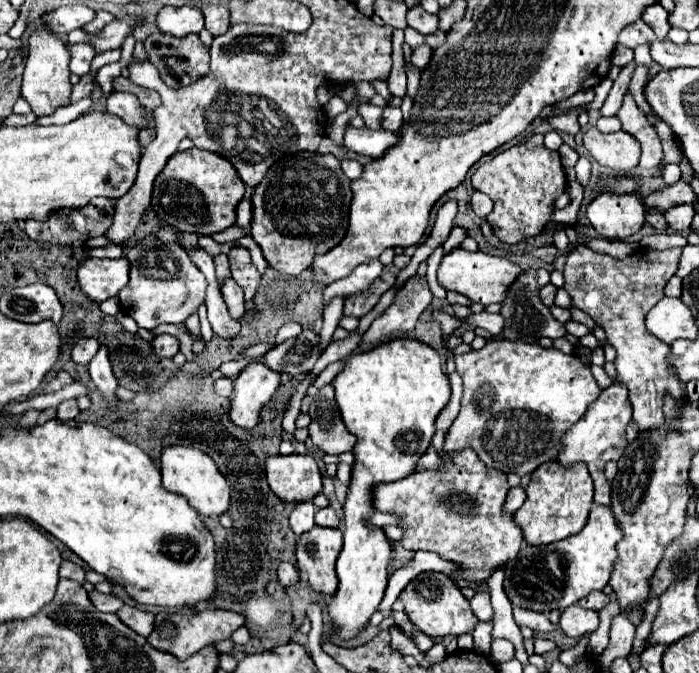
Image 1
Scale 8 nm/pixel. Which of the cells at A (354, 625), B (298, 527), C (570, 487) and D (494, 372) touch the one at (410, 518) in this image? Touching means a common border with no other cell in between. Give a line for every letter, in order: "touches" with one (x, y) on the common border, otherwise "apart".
A: touches (386, 482)
B: apart
C: touches (520, 528)
D: touches (478, 457)

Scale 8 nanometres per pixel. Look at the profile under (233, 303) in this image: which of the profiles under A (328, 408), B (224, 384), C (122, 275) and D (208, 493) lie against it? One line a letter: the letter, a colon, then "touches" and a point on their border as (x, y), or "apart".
A: apart
B: apart
C: apart
D: apart

